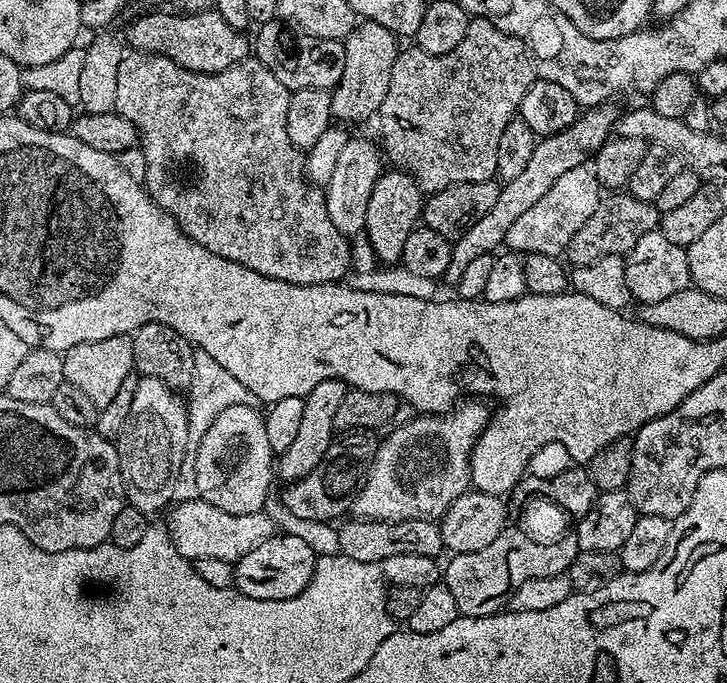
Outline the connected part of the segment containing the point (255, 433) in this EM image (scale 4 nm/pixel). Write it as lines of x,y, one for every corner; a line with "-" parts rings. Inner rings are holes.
252,404
230,406
228,410
223,410
218,418
215,418
211,423
210,428
203,435
201,445
194,453
196,460
192,464
192,476
196,479
196,492
195,495
201,500
210,502
210,506
218,506
218,510
226,510
226,514
254,514
255,512
265,511
266,505
264,503
268,500
268,491
272,488
272,476
274,480
274,453
270,450
270,441
266,438
266,426
264,425
264,417
258,411
255,412
255,407

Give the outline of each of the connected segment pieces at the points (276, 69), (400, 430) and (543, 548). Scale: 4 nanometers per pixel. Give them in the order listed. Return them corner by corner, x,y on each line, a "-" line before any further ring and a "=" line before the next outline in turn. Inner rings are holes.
275,19
259,25
259,27
255,29
255,59
260,60
262,66
266,66
266,70
270,70
270,74
274,74
274,78
278,78
278,82
282,82
282,86
288,88
289,93
294,93
298,90
322,90
323,88
331,90
335,88
338,78
342,78
342,70
346,66
346,50
344,49
344,41
301,35
299,37
300,45
288,44
284,48
284,32
280,27
282,27
281,21
=
468,398
457,404
451,412
416,414
413,415
413,420
408,420
405,424
397,423
387,433
389,436
379,441
372,469
368,471
368,481
358,494
354,505
355,515
366,520
439,521
444,511
462,493
469,491
472,475
470,470
472,447
476,445
477,438
484,431
490,419
490,408
484,404
487,403
476,398
=
515,526
505,527
502,534
498,534
498,538
494,538
494,542
490,542
490,546
485,546
482,550
474,550
473,552
458,552
451,557
449,564
445,563
442,568
442,582
450,590
450,594
454,594
454,602
458,602
458,610
462,616
492,616
501,611
507,605
509,598
514,594
514,590
518,590
518,586
522,586
522,582
530,582
530,578
550,578
554,574
567,573
568,567
574,562
574,558
581,552
578,546
578,538
575,534
563,536
558,542
553,544
543,544
542,542
534,542
534,538
530,538
526,534
522,534
522,530

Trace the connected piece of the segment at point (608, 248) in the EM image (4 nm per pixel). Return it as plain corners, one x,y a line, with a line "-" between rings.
627,194
605,195
594,214
586,218
586,223
578,230
578,234
570,238
566,253
567,263
575,266
598,262
598,258
607,256
627,256
634,242
642,238
642,234
650,234
659,229
661,215
653,201
639,200

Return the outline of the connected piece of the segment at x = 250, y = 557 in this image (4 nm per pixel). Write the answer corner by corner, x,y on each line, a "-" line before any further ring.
274,534
262,546
254,546
234,564
234,587
246,598
255,600
285,600
300,596
316,569
318,552
315,552
300,536

